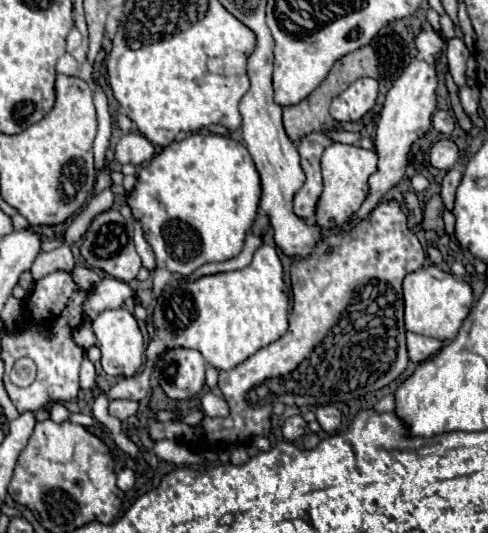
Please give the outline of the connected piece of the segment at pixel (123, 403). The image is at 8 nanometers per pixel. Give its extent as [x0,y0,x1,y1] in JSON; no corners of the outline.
[110,400,138,420]

